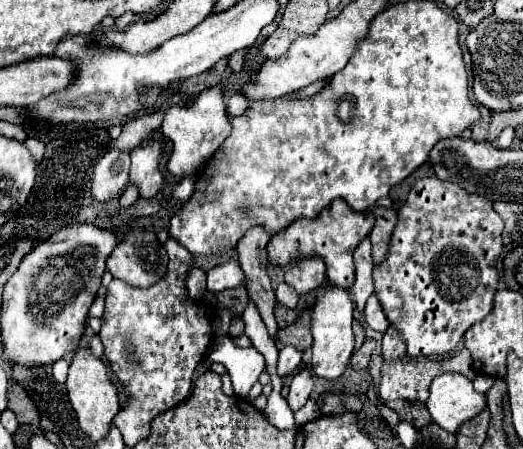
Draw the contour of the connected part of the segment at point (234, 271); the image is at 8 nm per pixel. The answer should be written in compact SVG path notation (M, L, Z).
M228 259L226 263L208 271L208 291L224 291L234 287L248 287L248 277L244 275L238 259Z

